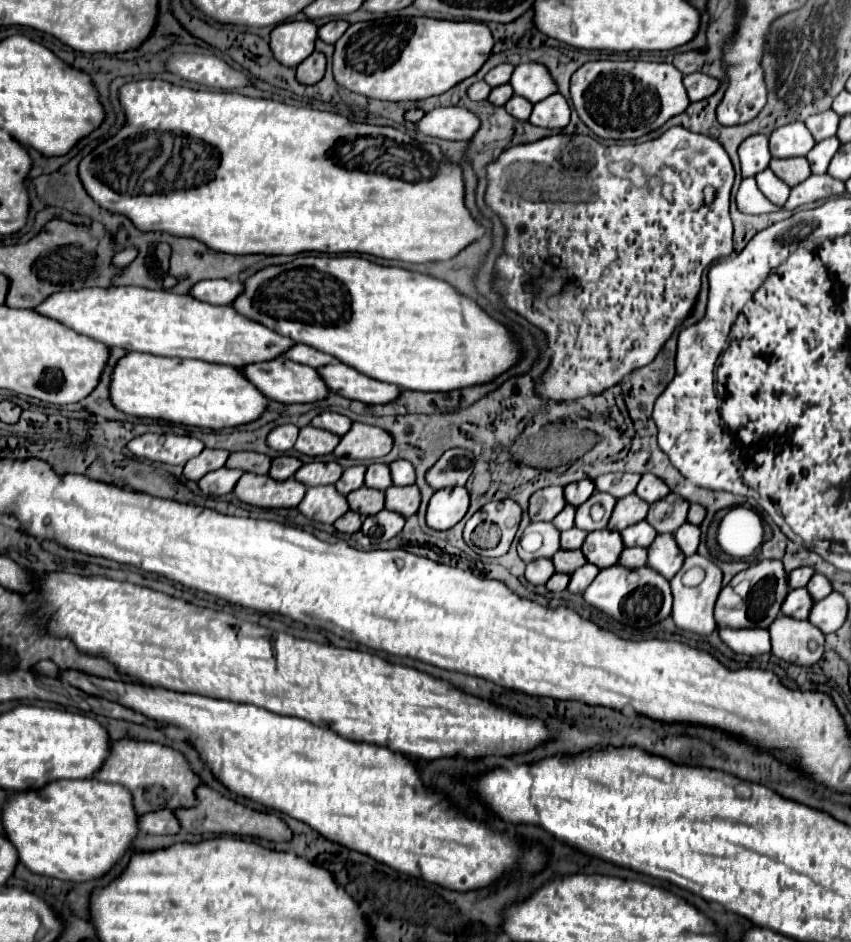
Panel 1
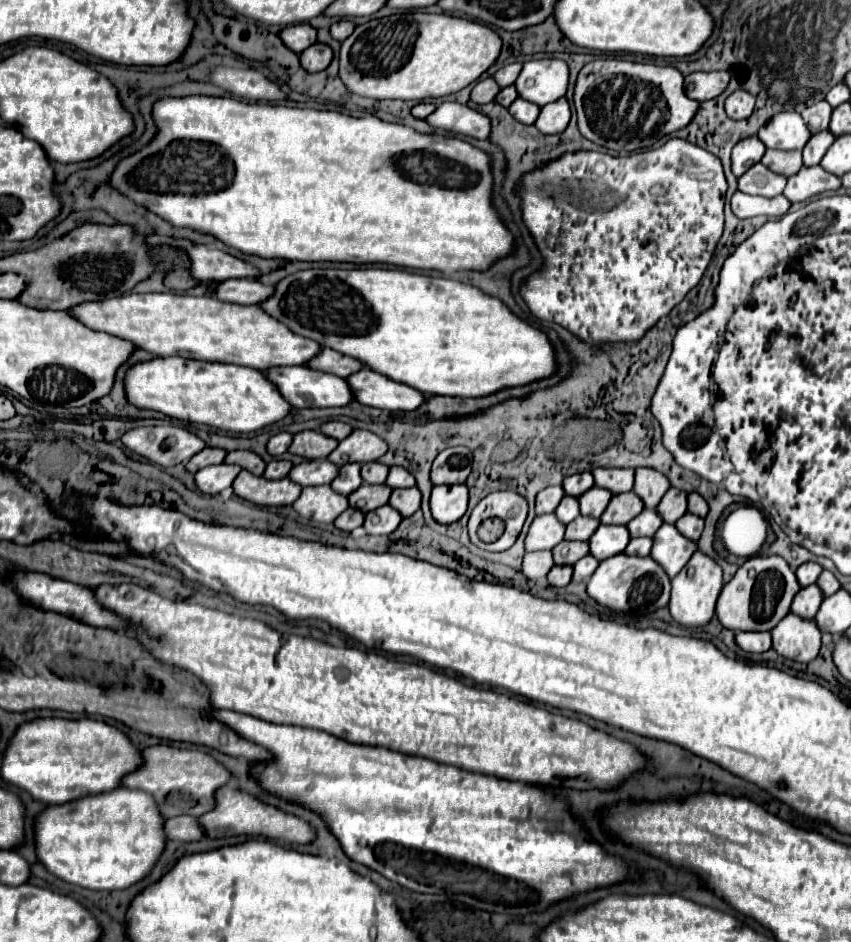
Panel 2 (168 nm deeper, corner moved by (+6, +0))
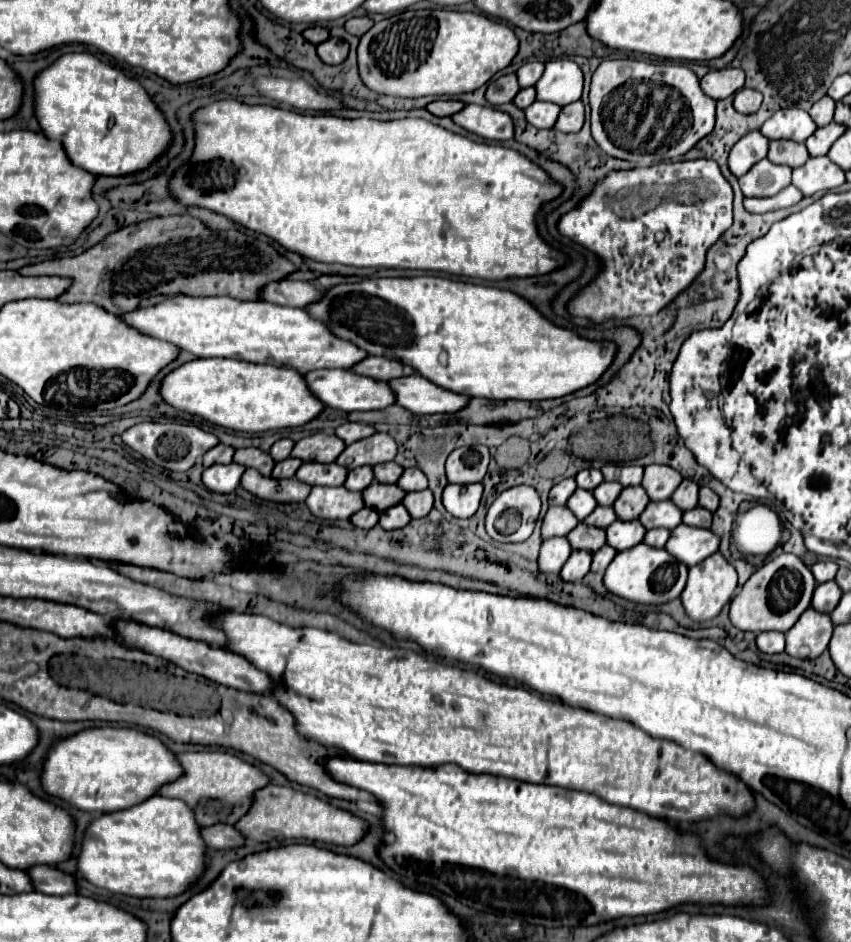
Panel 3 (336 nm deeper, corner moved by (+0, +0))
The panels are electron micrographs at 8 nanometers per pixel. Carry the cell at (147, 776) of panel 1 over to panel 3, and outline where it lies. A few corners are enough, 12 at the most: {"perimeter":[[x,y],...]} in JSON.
{"perimeter":[[185,752],[159,794],[235,826],[271,782],[229,752]]}

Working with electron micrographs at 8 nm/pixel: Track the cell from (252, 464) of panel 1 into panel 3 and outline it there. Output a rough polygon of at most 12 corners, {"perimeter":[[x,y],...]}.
{"perimeter":[[241,448],[233,462],[271,476],[275,460],[259,448]]}

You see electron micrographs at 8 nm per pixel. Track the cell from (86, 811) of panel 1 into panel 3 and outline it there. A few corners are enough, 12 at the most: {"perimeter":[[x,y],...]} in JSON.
{"perimeter":[[153,796],[91,822],[85,880],[175,898],[207,868],[183,800]]}

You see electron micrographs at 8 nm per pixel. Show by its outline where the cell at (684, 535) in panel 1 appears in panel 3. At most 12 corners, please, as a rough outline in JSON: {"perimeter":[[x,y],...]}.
{"perimeter":[[697,506],[683,512],[687,526],[711,528],[711,512]]}

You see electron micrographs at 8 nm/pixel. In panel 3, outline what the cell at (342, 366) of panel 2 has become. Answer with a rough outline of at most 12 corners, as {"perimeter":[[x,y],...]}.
{"perimeter":[[367,356],[353,372],[373,380],[411,376],[415,370],[399,360]]}

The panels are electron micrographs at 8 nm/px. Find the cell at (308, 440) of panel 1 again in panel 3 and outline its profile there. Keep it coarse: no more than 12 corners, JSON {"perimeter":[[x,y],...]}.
{"perimeter":[[323,432],[299,440],[291,452],[303,462],[335,462],[345,442]]}

